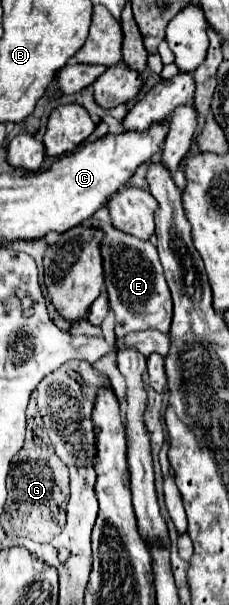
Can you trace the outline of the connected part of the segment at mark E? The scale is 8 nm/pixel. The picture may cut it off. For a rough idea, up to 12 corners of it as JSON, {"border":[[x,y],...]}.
{"border":[[110,223],[100,253],[116,335],[168,333],[172,297],[156,247]]}

